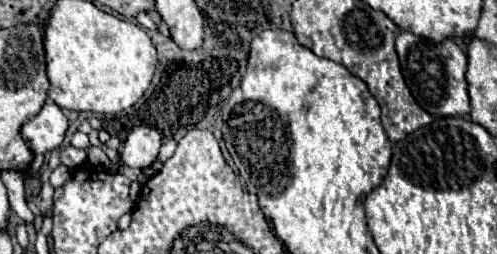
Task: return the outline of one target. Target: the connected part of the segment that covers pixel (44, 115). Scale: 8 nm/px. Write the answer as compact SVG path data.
M46 102L42 110L22 126L20 134L34 154L44 154L62 144L66 130L68 120L62 110L54 102Z

